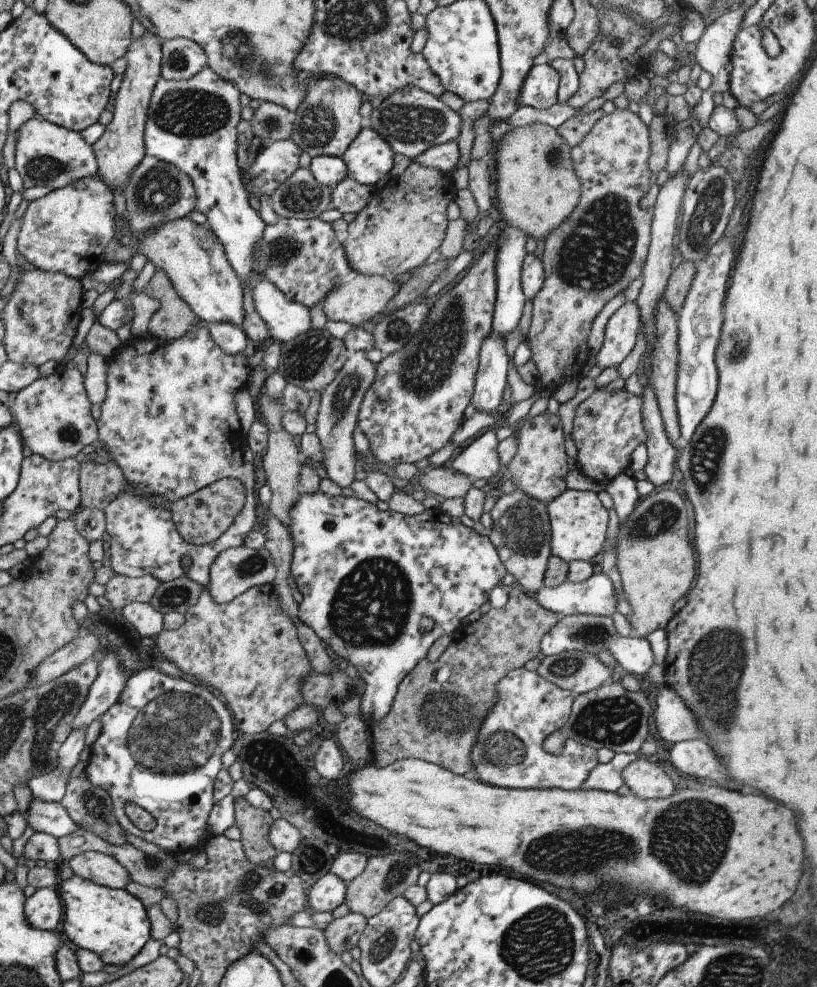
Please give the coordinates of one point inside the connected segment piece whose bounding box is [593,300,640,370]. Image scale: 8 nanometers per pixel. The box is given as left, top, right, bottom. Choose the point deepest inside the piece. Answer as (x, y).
(620, 331)

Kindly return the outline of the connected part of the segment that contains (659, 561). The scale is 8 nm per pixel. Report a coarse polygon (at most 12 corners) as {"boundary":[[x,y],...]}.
{"boundary":[[673,489],[617,526],[631,635],[664,629],[693,580]]}

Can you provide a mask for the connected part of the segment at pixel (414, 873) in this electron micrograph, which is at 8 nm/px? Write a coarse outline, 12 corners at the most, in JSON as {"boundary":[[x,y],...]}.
{"boundary":[[412,856],[367,857],[346,884],[349,913],[371,918],[415,885]]}

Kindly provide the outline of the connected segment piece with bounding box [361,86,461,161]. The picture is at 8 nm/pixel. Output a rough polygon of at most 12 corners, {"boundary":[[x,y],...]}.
{"boundary":[[405,86],[361,121],[414,161],[455,141],[461,119],[436,96]]}

